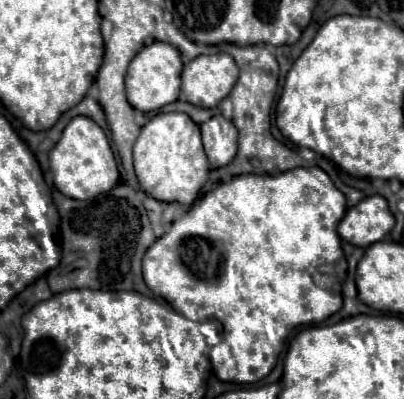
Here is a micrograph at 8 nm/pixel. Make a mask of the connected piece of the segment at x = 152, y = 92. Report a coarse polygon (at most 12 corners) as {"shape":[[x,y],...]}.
{"shape":[[144,46],[128,64],[128,102],[140,112],[180,92],[180,52]]}

